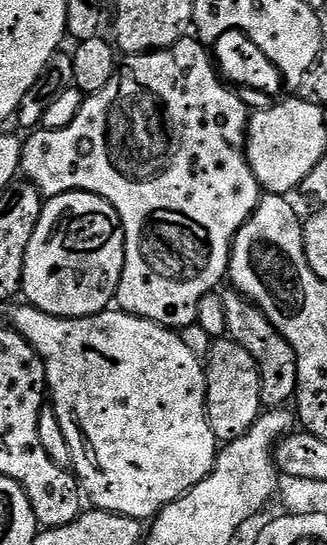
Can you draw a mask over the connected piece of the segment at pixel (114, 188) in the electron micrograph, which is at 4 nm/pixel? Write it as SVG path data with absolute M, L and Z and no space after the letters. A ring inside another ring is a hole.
M185 37L170 45L164 51L148 51L145 55L127 56L119 64L114 78L106 89L87 96L81 105L80 112L66 129L45 131L36 129L31 132L29 139L23 140L24 148L20 158L19 174L29 183L39 189L41 196L51 197L61 195L67 191L85 191L102 197L111 203L118 213L124 230L124 272L118 285L114 303L119 310L137 315L160 323L164 327L183 329L196 322L198 305L202 297L213 294L216 287L228 274L228 259L232 256L232 239L242 229L245 221L252 216L254 209L260 204L262 188L254 177L248 164L246 150L246 136L248 133L248 120L250 109L239 94L235 95L233 88L218 74L217 64L210 54L209 48L201 43L199 38Z

